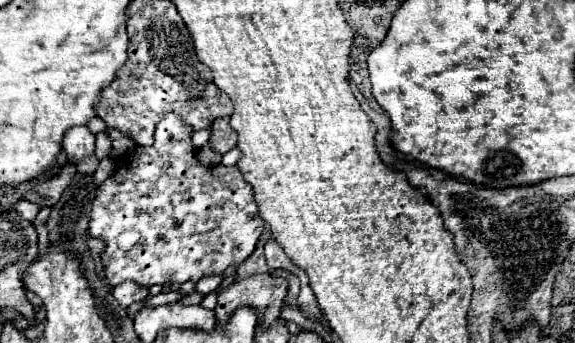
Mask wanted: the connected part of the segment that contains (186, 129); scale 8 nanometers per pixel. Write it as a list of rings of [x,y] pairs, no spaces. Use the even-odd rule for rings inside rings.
[[[168,114],[166,120],[156,124],[154,144],[152,146],[134,146],[134,150],[130,150],[124,156],[126,160],[120,162],[116,172],[98,186],[96,200],[92,204],[92,216],[90,216],[90,236],[100,238],[106,244],[106,248],[102,252],[102,264],[104,264],[104,274],[106,274],[110,286],[118,286],[120,282],[126,282],[126,280],[138,280],[140,284],[148,284],[148,286],[154,286],[154,284],[160,284],[160,286],[182,284],[186,280],[198,282],[202,276],[224,272],[232,264],[240,266],[254,252],[256,242],[258,242],[258,238],[264,230],[264,220],[258,214],[258,204],[254,200],[250,184],[246,184],[246,180],[242,180],[242,174],[240,174],[238,166],[226,168],[226,166],[220,164],[218,168],[204,168],[196,158],[196,148],[192,146],[192,132],[194,132],[194,128],[190,124],[186,124],[178,114]]]

